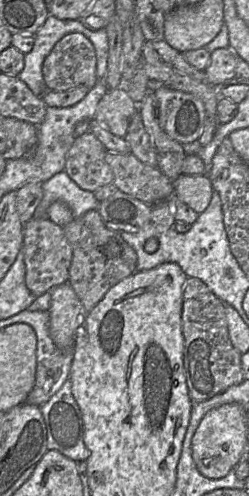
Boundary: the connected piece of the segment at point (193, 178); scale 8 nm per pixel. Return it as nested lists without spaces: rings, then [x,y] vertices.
[[[181,174],[172,181],[174,195],[200,214],[208,207],[213,193],[211,181],[205,174]]]

